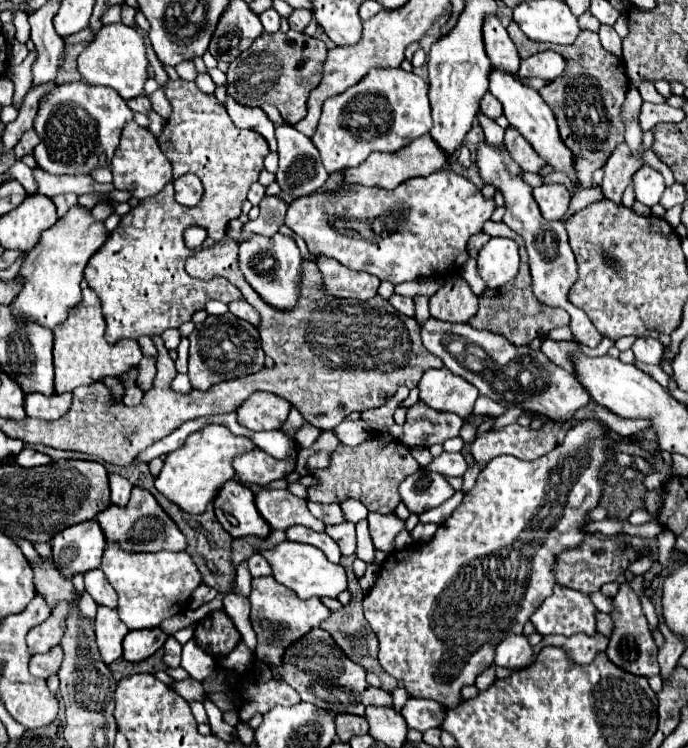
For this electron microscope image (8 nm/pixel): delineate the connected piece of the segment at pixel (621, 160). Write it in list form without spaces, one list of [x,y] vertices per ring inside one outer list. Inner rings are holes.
[[[626,142],[618,144],[604,166],[604,182],[602,182],[604,196],[620,206],[622,204],[622,192],[628,188],[634,172],[640,166],[642,166],[642,158],[636,158],[630,152]]]

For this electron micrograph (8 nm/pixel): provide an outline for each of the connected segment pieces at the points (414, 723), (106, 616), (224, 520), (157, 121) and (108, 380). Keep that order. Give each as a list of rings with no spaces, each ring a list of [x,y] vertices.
[[[408,698],[406,706],[402,708],[402,716],[404,716],[408,728],[426,732],[426,730],[438,728],[442,724],[446,710],[442,710],[442,706],[438,706],[436,702],[424,702],[424,700]]]
[[[106,606],[98,608],[94,632],[96,632],[96,642],[100,648],[102,660],[106,664],[112,664],[114,660],[118,660],[122,656],[122,640],[128,634],[128,628],[118,618],[116,610],[106,610]]]
[[[236,480],[226,482],[218,490],[214,498],[214,512],[218,522],[234,538],[242,538],[242,536],[266,538],[270,534],[270,526],[262,522],[262,516],[254,506],[252,490]]]
[[[151,110],[147,114],[150,124],[149,130],[154,134],[154,136],[158,139],[162,133],[162,130],[166,124],[166,121],[159,116],[154,110]]]
[[[106,377],[102,382],[111,390],[116,400],[122,400],[124,396],[124,386],[117,378]]]

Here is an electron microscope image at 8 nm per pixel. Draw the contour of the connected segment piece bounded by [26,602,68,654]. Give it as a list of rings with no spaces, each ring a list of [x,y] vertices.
[[[62,602],[62,606],[58,606],[58,610],[48,616],[48,620],[44,620],[34,630],[30,630],[30,634],[26,636],[30,654],[48,652],[52,646],[56,646],[60,642],[66,614],[68,614],[68,606],[66,606],[66,602]]]

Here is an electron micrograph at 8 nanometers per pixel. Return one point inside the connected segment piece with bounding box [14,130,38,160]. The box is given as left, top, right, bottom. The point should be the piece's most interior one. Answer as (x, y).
(29, 140)

